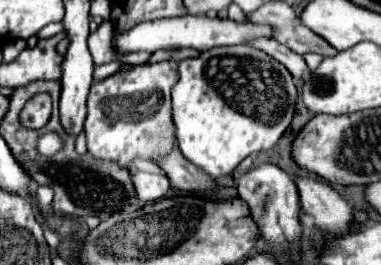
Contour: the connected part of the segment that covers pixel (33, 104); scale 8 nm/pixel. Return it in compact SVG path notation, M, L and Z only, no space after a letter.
M38 94L30 99L24 106L20 120L28 128L42 128L47 124L52 111L52 99L49 94Z

